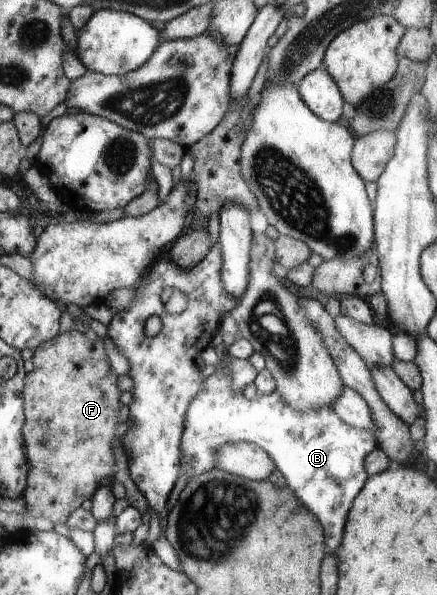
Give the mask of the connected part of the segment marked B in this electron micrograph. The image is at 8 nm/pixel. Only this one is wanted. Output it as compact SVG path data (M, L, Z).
M218 366L205 384L202 384L201 393L190 402L188 412L185 414L184 432L181 437L182 473L187 473L192 478L212 468L215 469L216 450L226 443L245 441L256 444L271 456L276 470L284 476L287 488L290 488L300 502L305 504L306 509L320 518L320 524L326 536L326 546L332 552L336 552L344 536L344 524L348 520L346 516L369 479L369 474L365 470L365 459L369 453L378 448L376 436L374 433L363 432L349 426L333 409L328 407L302 413L290 407L278 391L257 395L254 399L248 400L242 392L236 393L232 390L230 373L232 372Z

